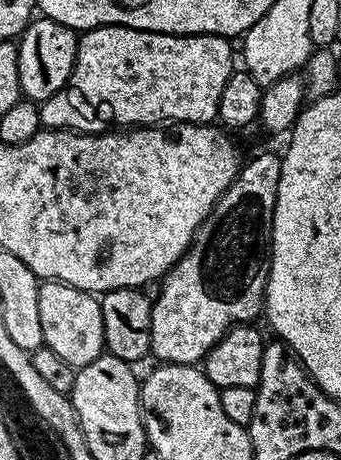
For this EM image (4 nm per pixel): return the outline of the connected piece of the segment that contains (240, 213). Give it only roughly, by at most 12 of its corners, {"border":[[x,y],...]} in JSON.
{"border":[[263,151],[167,272],[151,355],[202,364],[260,318],[282,158]]}

